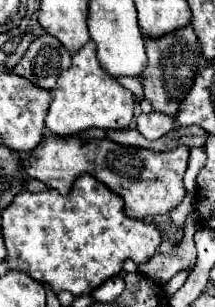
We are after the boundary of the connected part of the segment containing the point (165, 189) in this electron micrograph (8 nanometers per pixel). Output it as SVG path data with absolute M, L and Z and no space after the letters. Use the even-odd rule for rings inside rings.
M44 135L40 145L22 159L22 169L28 177L42 181L44 185L56 189L60 195L66 195L72 189L72 183L78 175L90 173L98 181L102 181L110 191L118 193L124 201L124 213L134 219L142 219L148 215L168 213L174 209L186 195L182 177L188 167L188 147L178 145L172 151L156 153L146 149L128 151L120 143L110 139L90 139L84 141L78 135L72 137L56 137Z

